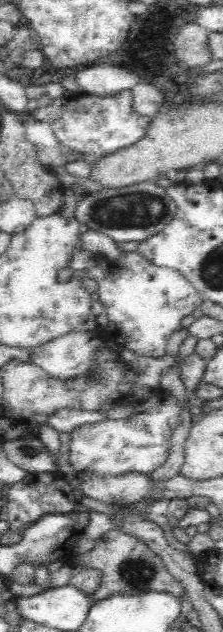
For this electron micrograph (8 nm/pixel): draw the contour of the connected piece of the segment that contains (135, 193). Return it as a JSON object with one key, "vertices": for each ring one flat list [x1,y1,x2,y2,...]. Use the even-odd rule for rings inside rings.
{"vertices":[[147,181,129,188,89,193,78,203,75,217,91,230,97,230,118,243,145,241,161,233,177,215,177,203,168,195,167,189,155,181]]}

